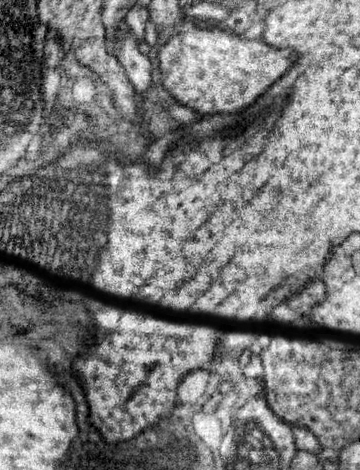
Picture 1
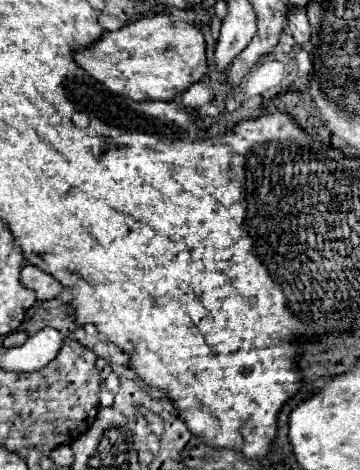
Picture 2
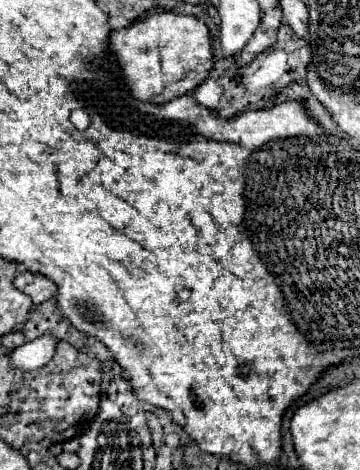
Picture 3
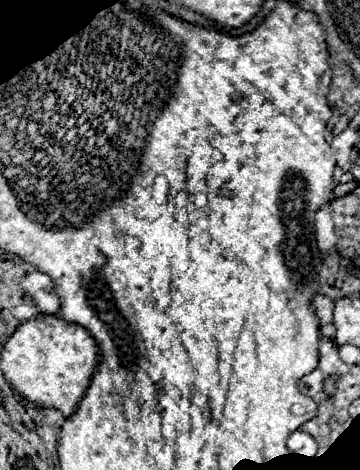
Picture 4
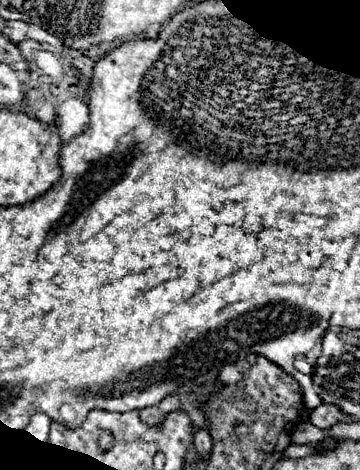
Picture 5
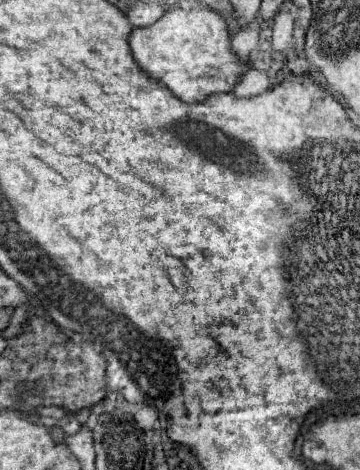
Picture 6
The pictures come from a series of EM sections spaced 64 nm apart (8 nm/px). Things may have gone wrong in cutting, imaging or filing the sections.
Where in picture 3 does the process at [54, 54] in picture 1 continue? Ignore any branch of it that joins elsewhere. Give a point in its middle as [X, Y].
[297, 15]

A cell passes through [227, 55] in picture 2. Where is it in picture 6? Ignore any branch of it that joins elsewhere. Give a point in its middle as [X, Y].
[246, 1]

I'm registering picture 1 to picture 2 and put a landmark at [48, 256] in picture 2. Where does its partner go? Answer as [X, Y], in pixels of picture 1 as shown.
[306, 277]

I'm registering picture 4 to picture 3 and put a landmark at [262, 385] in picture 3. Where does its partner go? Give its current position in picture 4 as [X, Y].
[238, 74]

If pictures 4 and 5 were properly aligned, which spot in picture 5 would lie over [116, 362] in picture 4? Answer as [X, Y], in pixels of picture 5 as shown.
[38, 227]

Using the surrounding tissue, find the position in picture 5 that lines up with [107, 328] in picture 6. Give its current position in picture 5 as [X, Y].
[234, 340]

